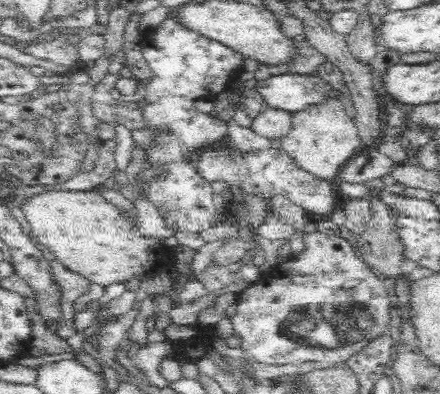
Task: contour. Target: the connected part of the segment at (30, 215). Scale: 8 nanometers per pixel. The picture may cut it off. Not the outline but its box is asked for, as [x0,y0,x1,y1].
[19,190,176,287]

